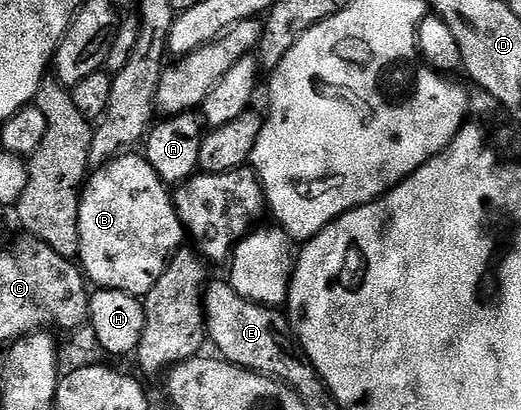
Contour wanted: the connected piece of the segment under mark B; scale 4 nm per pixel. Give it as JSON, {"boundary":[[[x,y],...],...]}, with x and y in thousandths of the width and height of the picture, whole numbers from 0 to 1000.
{"boundary":[[[232,371],[221,385],[186,402],[167,427],[150,507],[150,646],[179,700],[274,722],[288,712],[303,673],[311,673],[322,632],[347,598],[349,554],[338,537],[334,483],[324,456],[296,420],[282,385],[253,373],[261,371]]]}

